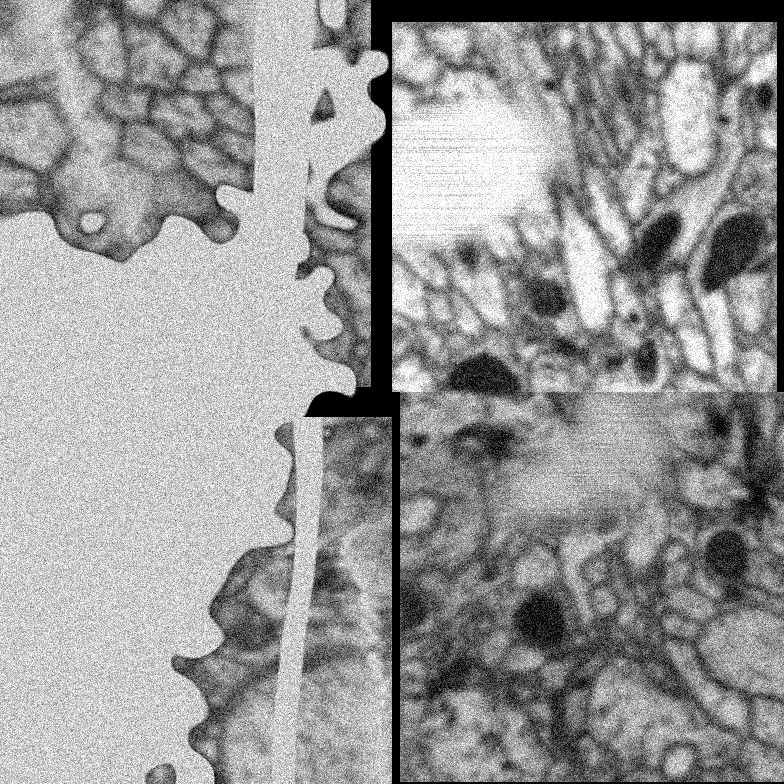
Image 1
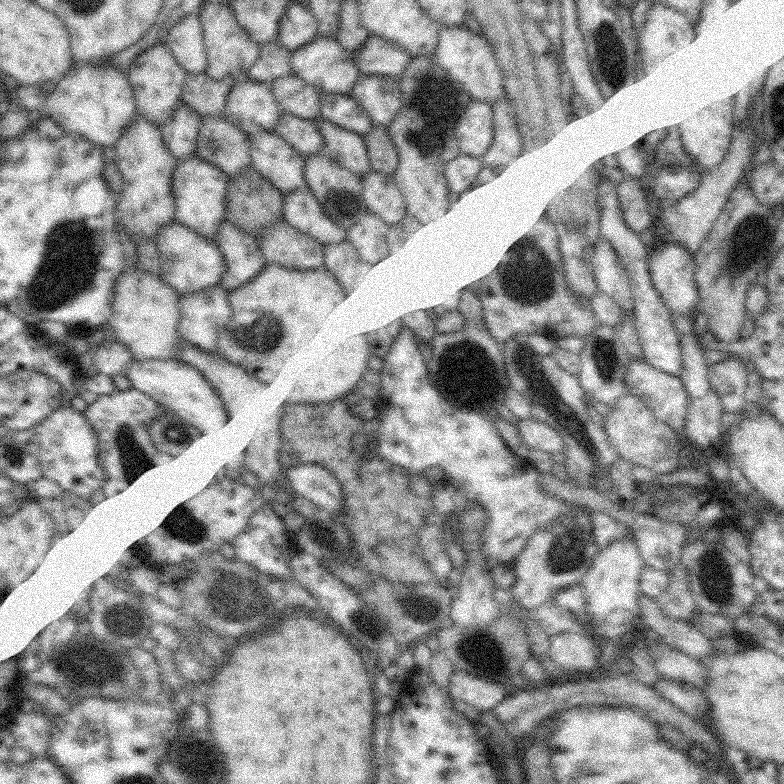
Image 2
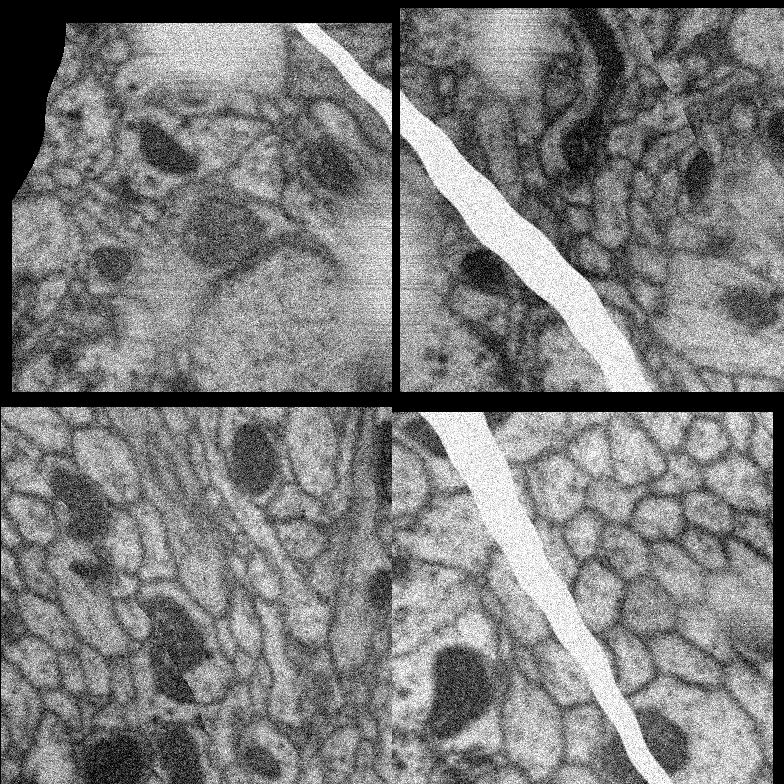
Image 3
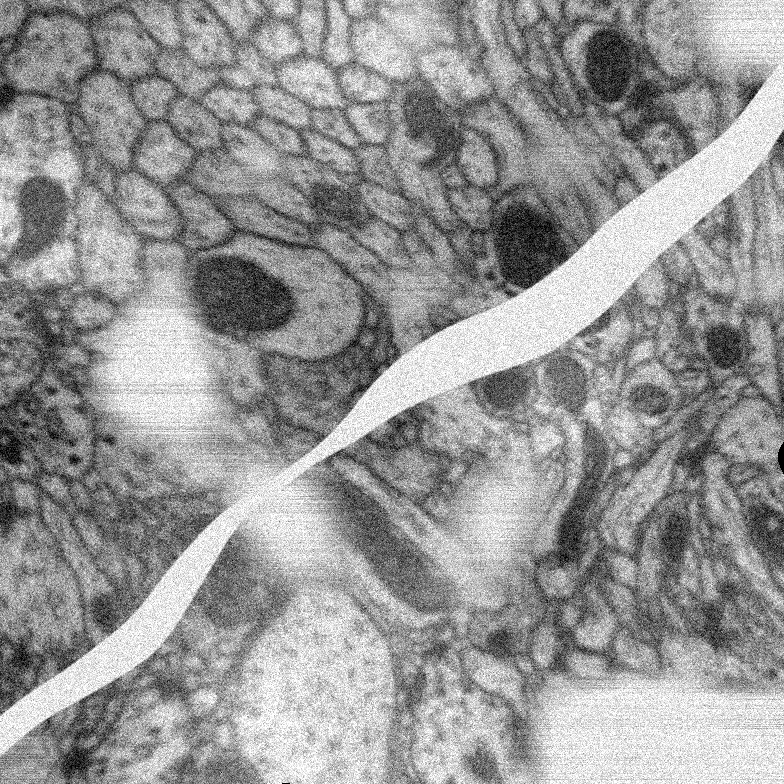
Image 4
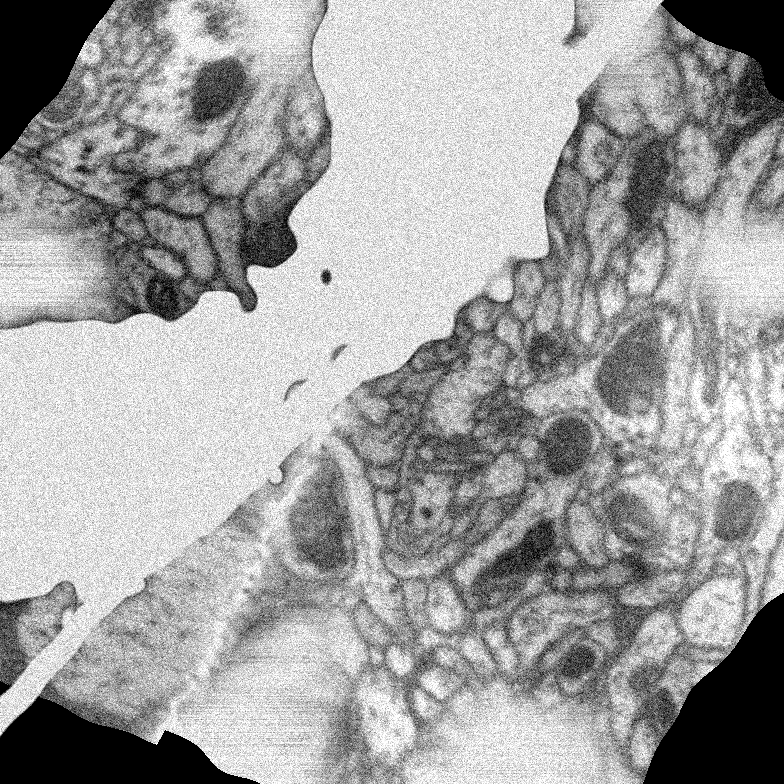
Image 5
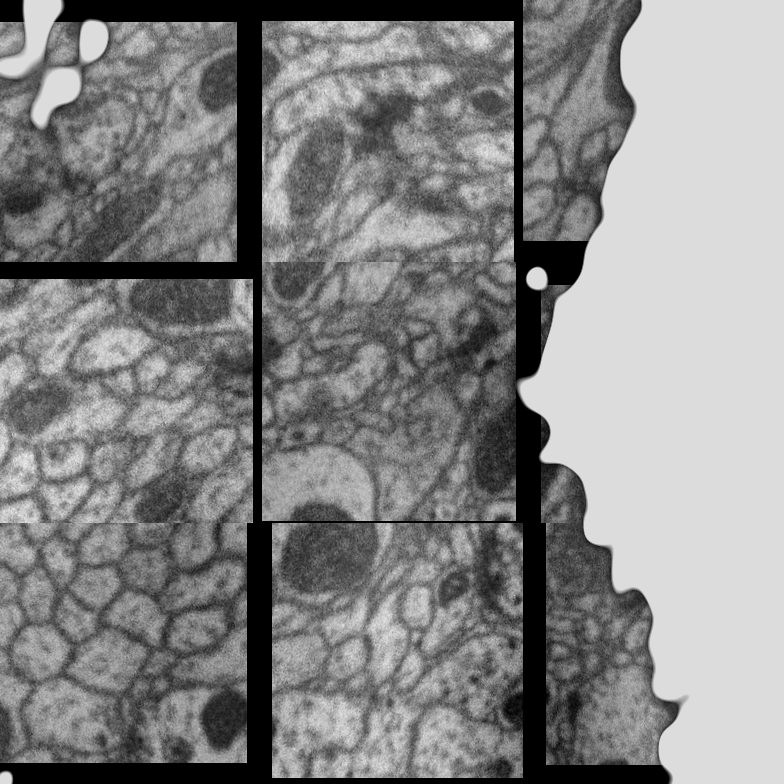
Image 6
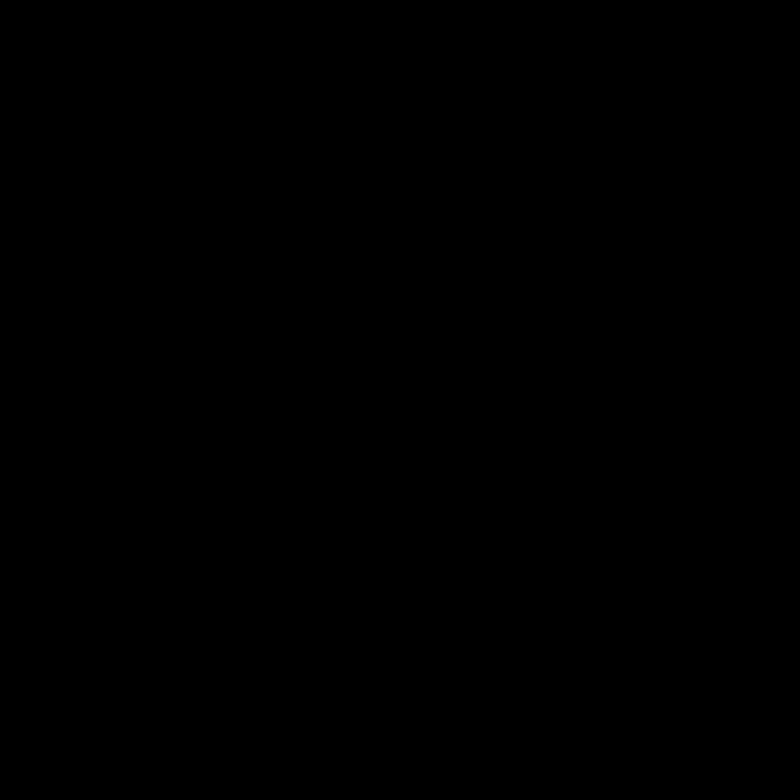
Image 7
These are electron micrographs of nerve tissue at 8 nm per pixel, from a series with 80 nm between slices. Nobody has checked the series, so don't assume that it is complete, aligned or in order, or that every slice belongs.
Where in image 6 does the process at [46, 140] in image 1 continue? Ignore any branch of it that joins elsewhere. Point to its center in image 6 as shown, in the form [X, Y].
[63, 712]

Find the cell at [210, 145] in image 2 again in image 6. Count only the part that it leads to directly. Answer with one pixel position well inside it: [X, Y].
[95, 585]

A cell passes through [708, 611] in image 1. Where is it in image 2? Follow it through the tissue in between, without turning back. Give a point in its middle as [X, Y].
[679, 634]

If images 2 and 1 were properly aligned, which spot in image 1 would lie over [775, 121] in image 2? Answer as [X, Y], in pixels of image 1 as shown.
[759, 116]

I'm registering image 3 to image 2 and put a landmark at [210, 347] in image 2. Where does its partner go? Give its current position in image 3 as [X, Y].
[596, 775]

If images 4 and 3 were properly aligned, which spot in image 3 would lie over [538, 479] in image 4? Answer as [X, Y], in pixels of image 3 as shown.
[543, 84]

